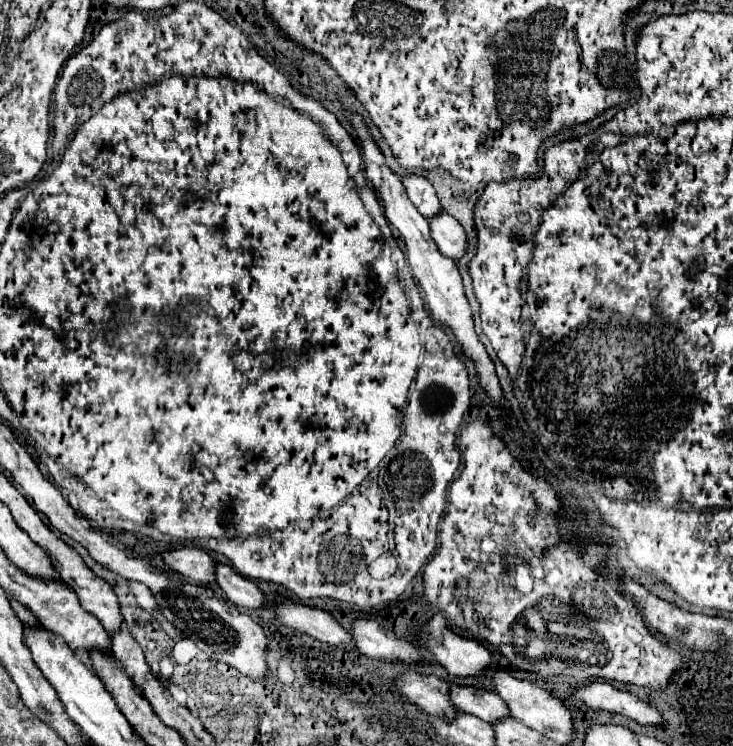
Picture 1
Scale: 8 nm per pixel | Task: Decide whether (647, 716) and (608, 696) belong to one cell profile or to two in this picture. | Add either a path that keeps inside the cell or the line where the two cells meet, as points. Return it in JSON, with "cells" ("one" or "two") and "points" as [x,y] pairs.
{"cells":"one","points":[[627,705]]}

